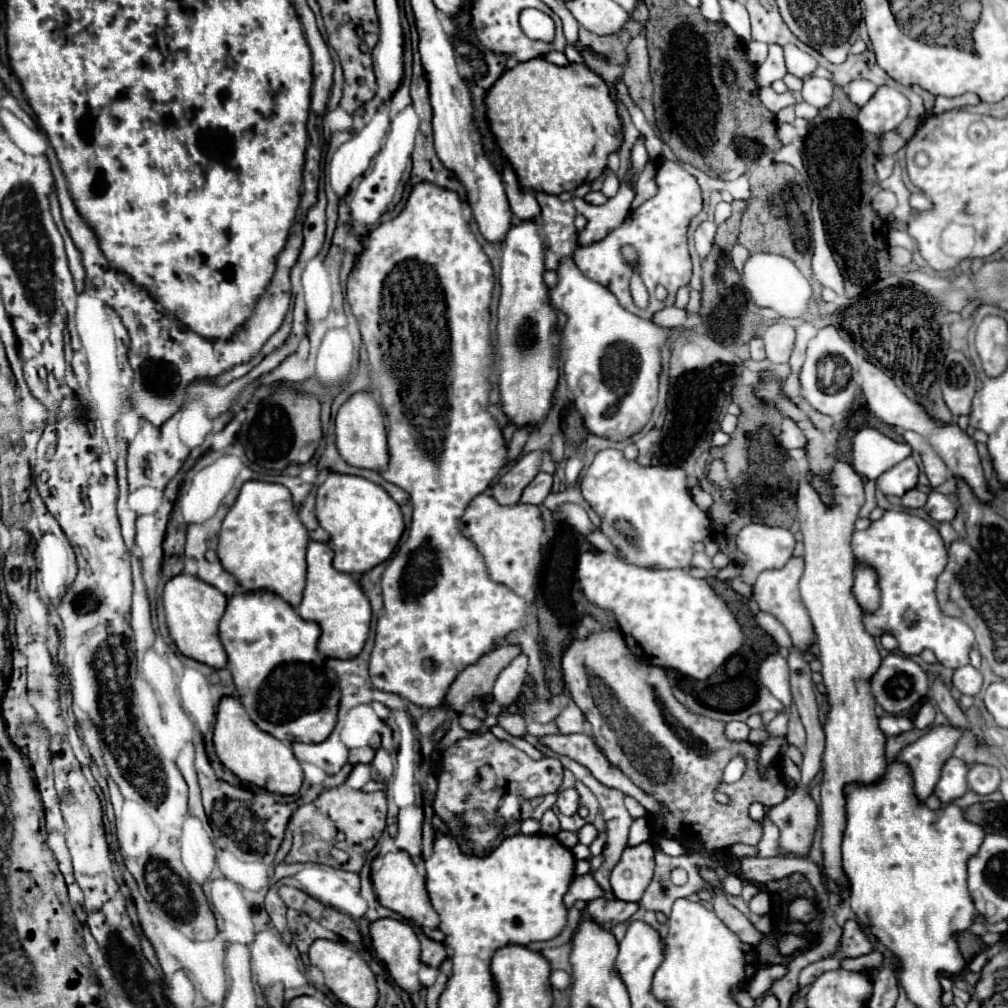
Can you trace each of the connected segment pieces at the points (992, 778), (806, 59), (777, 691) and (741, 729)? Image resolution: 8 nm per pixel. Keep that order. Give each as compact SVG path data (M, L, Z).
M974 764L968 770L968 786L976 794L992 794L1000 786L1000 774L994 766Z
M786 44L786 46L784 46L784 60L786 60L788 72L794 74L794 76L798 76L798 78L804 78L804 76L812 74L814 68L818 66L818 62L816 62L810 54L802 52L802 50L800 50L798 46L794 46L794 44Z
M780 654L768 656L758 668L758 680L762 682L762 686L766 686L784 706L792 704L788 678L790 678L788 662Z
M730 722L726 726L726 736L730 740L746 740L748 734L750 734L750 728L746 722Z

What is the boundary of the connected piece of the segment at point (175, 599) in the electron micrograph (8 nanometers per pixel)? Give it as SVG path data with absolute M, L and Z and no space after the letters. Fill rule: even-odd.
M180 574L166 582L162 602L164 602L164 612L166 612L166 626L178 652L210 668L216 668L216 670L226 668L228 658L218 638L218 622L226 610L228 598L218 588L202 582L200 578Z

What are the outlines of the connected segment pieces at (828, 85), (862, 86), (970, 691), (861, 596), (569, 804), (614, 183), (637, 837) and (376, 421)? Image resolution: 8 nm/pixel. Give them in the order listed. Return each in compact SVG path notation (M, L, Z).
M808 76L808 78L804 78L802 98L816 108L824 108L832 100L832 90L834 90L834 86L830 80L818 78L818 76Z
M854 80L848 86L848 96L856 106L864 106L874 94L876 94L878 86L874 86L870 80Z
M972 666L956 668L954 676L952 676L952 686L956 686L962 694L976 696L982 688L982 674Z
M858 564L854 566L854 596L866 612L874 612L878 608L878 602L880 602L878 580L870 568L858 566Z
M562 790L558 794L558 802L556 802L558 810L566 816L572 816L578 808L580 808L580 798L578 798L578 792L576 790Z
M609 173L603 181L601 192L610 198L615 196L619 190L620 183L615 173Z
M636 818L630 828L630 838L628 846L636 846L640 842L648 842L652 838L652 824L650 818Z
M368 392L352 394L342 404L336 416L336 448L342 460L350 462L350 466L376 470L376 472L386 470L386 462L390 462L390 454L388 454L388 442L386 442L384 416Z

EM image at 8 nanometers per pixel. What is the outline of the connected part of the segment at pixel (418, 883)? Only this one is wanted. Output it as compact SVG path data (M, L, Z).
M406 852L386 854L382 868L372 878L372 884L374 884L374 892L378 896L378 902L384 908L390 908L390 910L398 912L406 920L416 922L420 928L432 928L432 930L438 928L438 914L430 906L430 896L426 894L426 882L418 874L414 862L408 858Z

